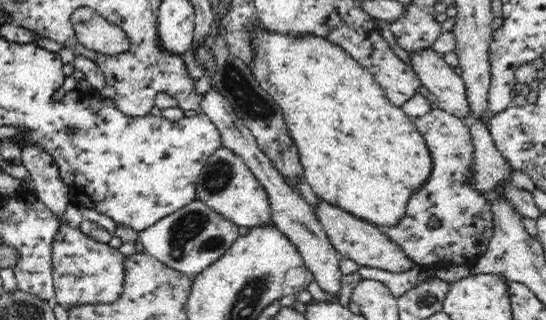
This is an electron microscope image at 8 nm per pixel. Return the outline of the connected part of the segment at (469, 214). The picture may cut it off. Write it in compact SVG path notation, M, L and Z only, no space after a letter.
M441 108L413 120L428 145L433 169L426 183L411 195L405 217L393 226L382 227L383 233L399 245L415 265L436 265L441 269L466 265L471 268L485 255L495 224L488 199L466 183L475 151L469 128L462 118Z

